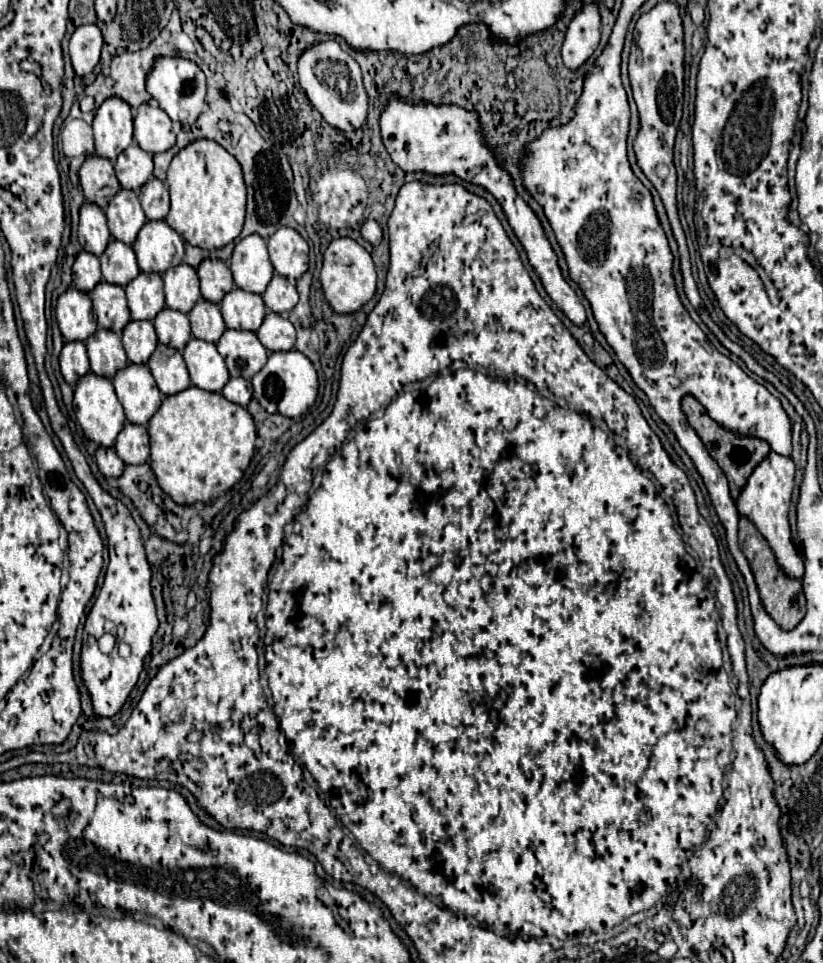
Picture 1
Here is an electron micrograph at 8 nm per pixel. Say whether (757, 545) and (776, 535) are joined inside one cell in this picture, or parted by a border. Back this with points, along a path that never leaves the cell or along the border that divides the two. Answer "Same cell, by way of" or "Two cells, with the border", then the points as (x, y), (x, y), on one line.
Two cells, with the border (740, 516), (746, 516), (751, 520), (759, 529), (759, 532), (767, 539), (783, 572), (791, 578), (801, 579)

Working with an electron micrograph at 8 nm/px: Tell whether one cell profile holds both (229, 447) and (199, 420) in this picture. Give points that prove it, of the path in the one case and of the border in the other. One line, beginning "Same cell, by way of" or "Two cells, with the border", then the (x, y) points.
Same cell, by way of (215, 429)

